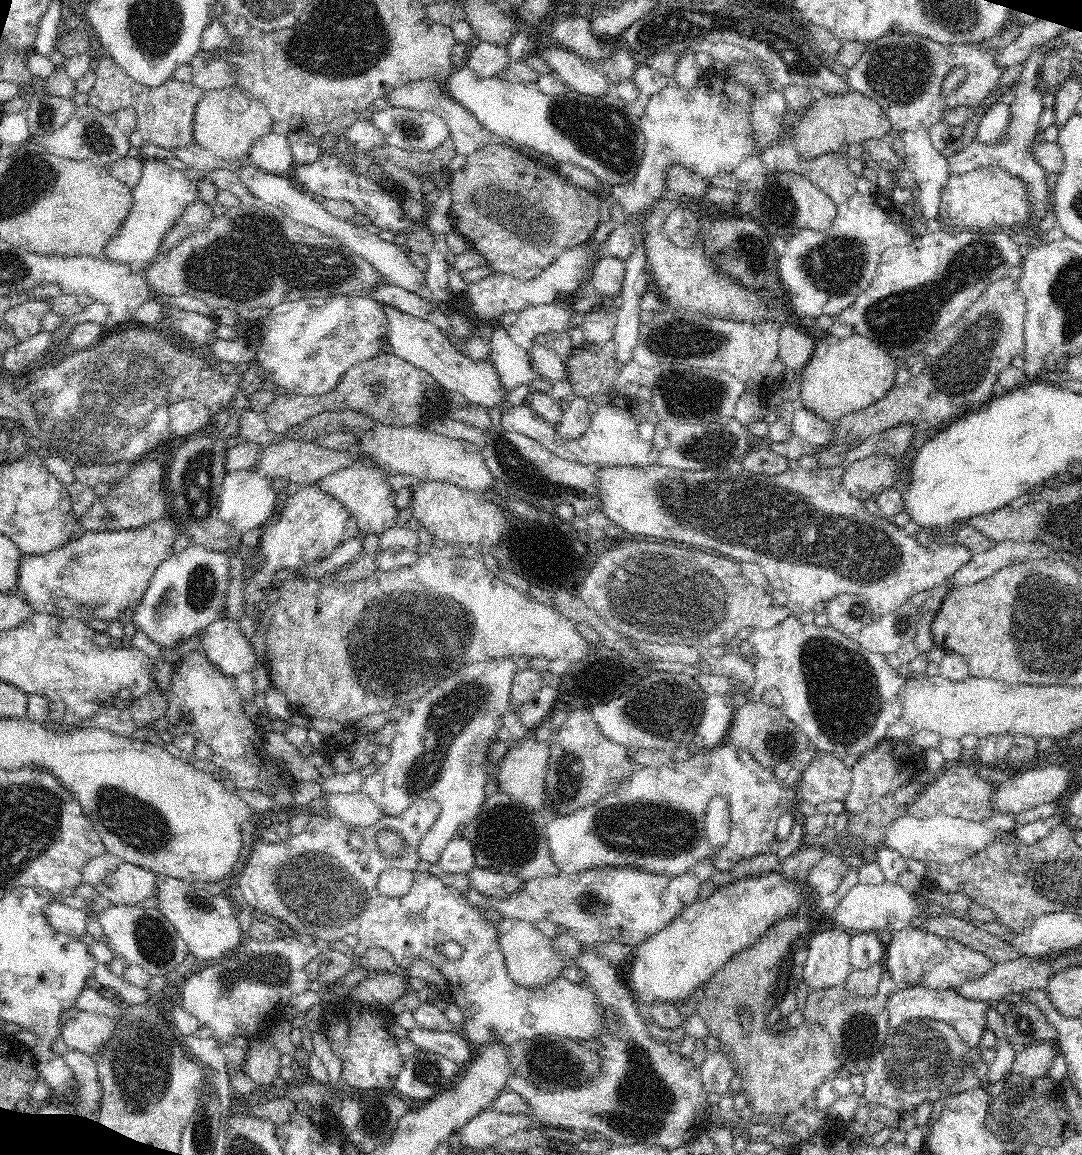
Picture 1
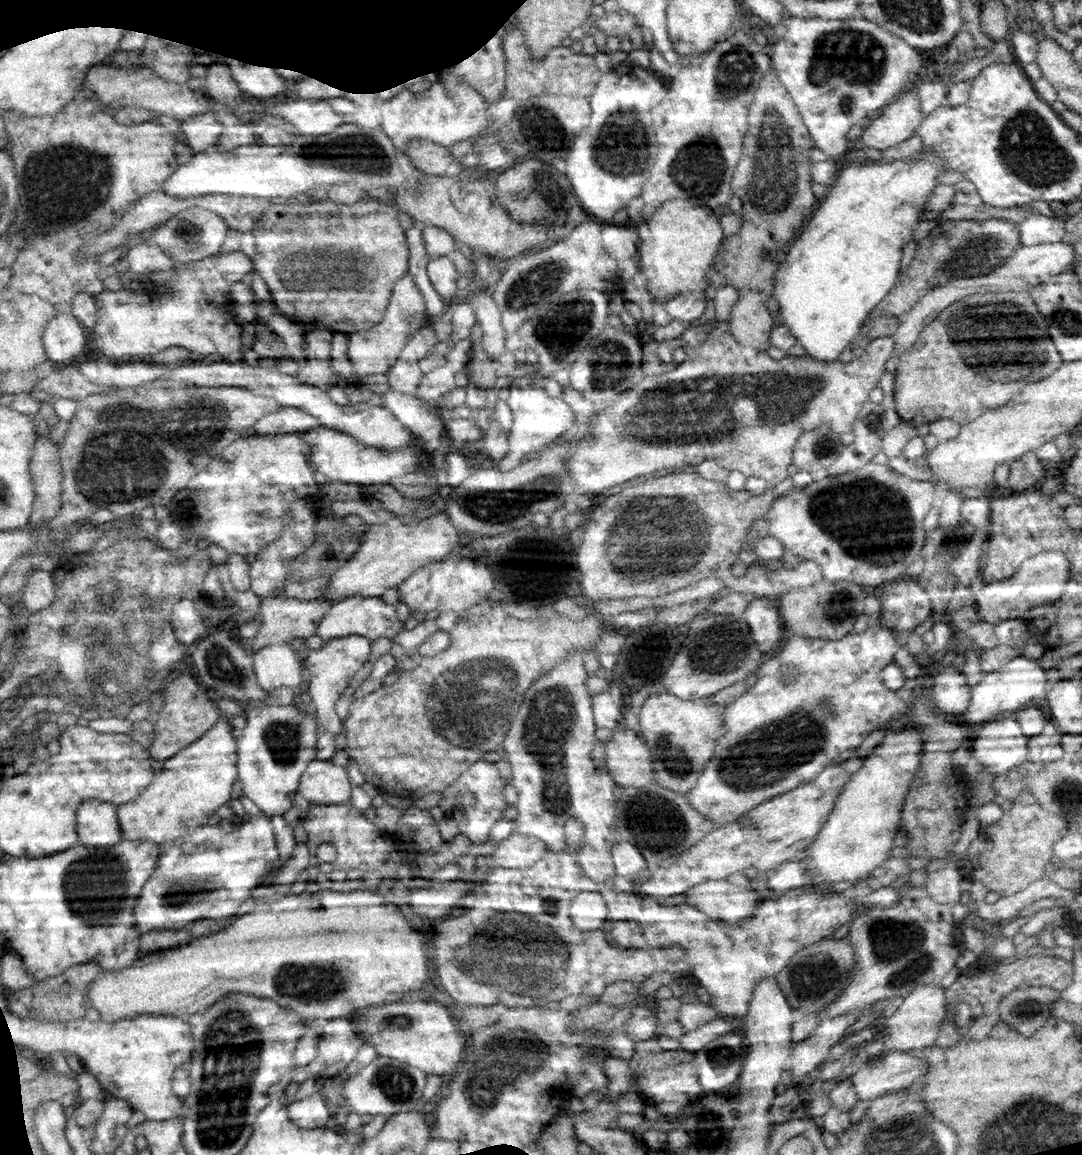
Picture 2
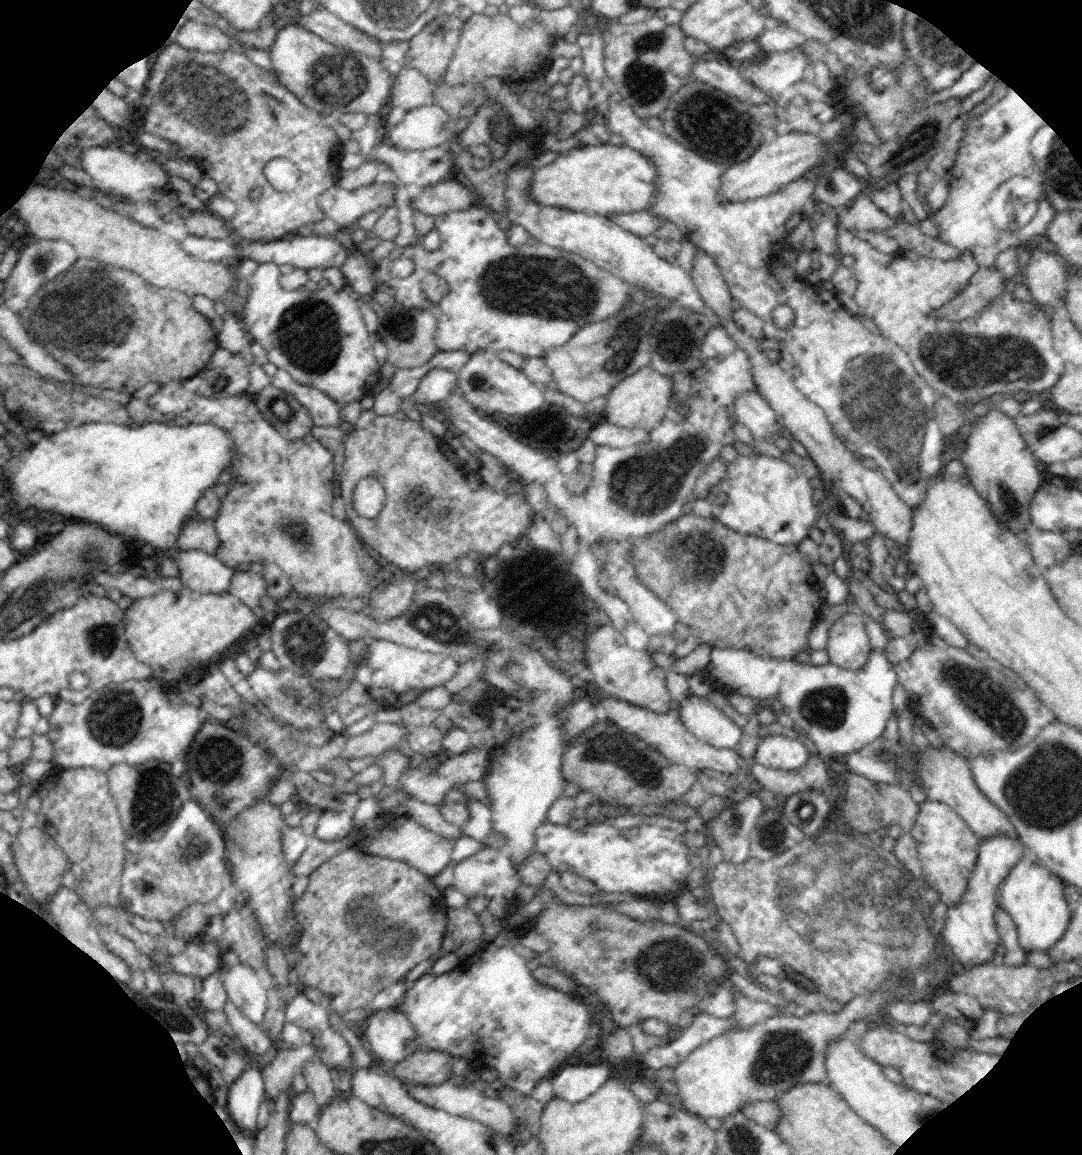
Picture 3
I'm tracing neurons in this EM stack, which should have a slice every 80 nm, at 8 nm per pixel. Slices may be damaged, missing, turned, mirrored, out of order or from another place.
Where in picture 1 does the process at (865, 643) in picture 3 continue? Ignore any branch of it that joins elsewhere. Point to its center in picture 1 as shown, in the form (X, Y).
(221, 643)

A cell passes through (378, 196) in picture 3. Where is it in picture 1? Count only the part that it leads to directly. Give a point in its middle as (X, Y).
(947, 840)

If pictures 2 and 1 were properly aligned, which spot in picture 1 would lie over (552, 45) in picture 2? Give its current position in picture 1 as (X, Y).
(832, 141)

